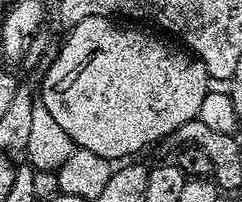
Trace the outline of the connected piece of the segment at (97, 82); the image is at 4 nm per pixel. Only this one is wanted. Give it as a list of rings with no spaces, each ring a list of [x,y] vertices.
[[[90,17],[70,26],[68,33],[71,34],[67,42],[43,77],[41,102],[55,124],[63,127],[78,148],[93,151],[95,155],[101,155],[112,163],[134,158],[131,156],[141,152],[146,145],[170,133],[171,136],[178,134],[182,125],[198,118],[201,102],[209,92],[209,78],[203,61],[174,40],[158,32],[146,33],[143,29],[134,29],[131,25],[134,24],[120,23],[110,17]]]

